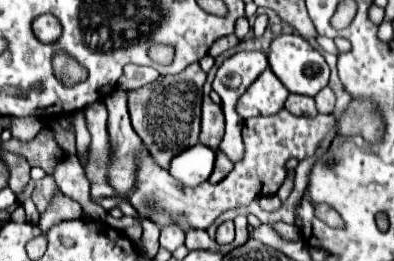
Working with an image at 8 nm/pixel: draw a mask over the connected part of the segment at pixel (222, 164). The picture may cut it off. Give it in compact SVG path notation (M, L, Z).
M218 150L216 164L214 164L214 172L212 172L212 176L208 178L208 182L210 182L210 184L218 184L220 180L224 180L226 174L230 174L230 168L234 168L234 164Z

